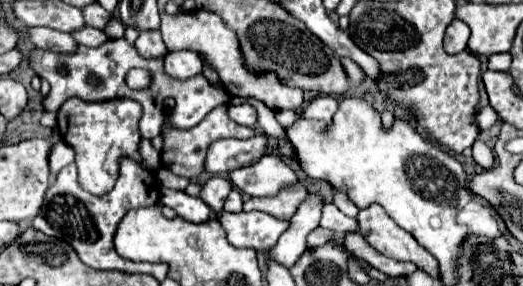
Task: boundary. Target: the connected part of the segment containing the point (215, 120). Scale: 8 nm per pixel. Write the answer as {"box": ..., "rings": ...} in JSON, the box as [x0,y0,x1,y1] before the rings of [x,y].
{"box":[161,105,255,179],"rings":[[[221,105],[221,107],[215,107],[213,111],[209,111],[203,117],[203,121],[197,123],[195,127],[179,131],[179,129],[167,129],[167,125],[165,125],[161,135],[163,135],[163,151],[161,151],[163,165],[169,171],[173,171],[175,175],[193,179],[205,171],[205,155],[207,155],[207,149],[211,143],[227,138],[249,139],[255,135],[255,129],[243,127],[243,125],[237,125],[235,121],[231,121],[227,117],[227,105]]]}

